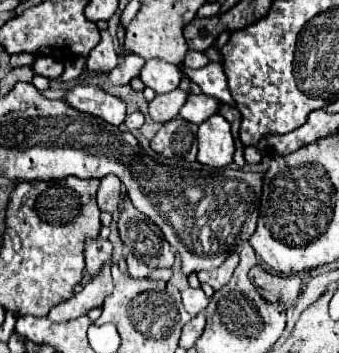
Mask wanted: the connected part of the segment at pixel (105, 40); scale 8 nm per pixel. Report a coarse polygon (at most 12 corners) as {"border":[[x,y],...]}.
{"border":[[112,36],[102,40],[88,54],[86,68],[108,74],[118,64]]}

